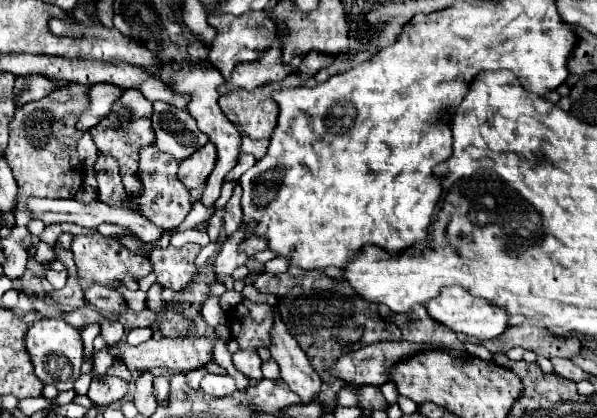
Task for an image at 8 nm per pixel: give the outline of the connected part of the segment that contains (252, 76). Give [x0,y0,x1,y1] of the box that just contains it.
[218,50,296,94]

